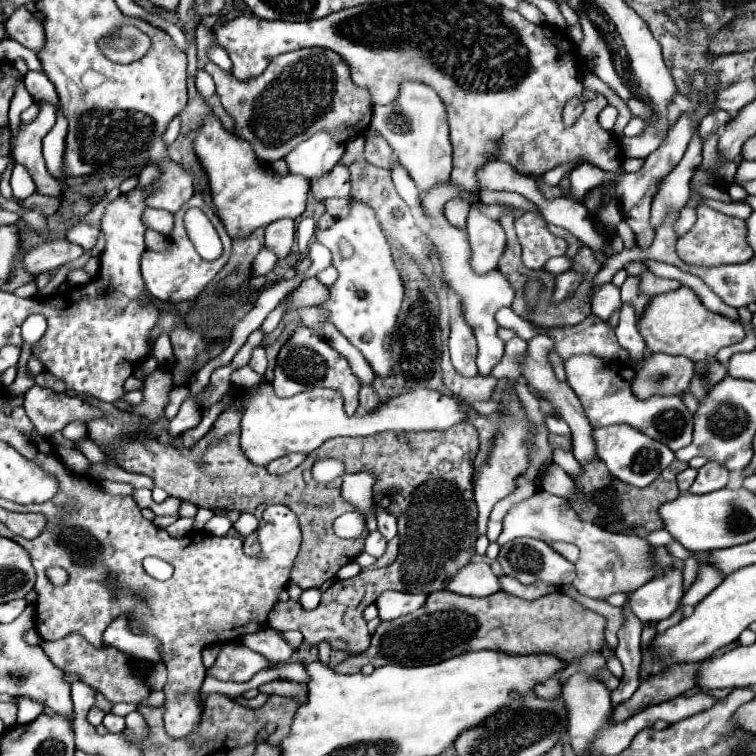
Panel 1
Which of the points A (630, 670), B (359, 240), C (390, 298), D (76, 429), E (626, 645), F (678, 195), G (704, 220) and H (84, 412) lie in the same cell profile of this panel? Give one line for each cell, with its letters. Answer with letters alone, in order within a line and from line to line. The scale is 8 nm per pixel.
A E
B C
D
F
G
H

